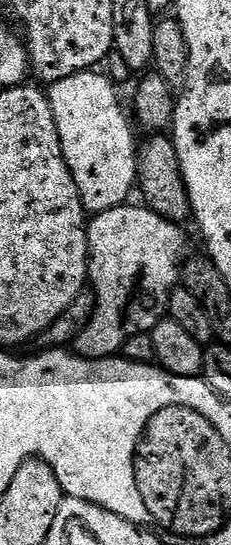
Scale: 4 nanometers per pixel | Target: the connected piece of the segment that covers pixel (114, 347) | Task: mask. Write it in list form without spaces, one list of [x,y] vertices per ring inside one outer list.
[[[127,203],[125,205],[117,205],[103,213],[93,214],[89,218],[88,228],[86,234],[88,235],[88,247],[90,248],[90,271],[89,271],[89,284],[94,291],[94,298],[96,299],[96,307],[92,311],[90,322],[82,328],[81,333],[74,338],[72,342],[73,352],[77,353],[79,357],[87,357],[93,361],[99,361],[102,357],[112,357],[121,354],[124,343],[128,343],[128,339],[132,339],[132,335],[140,335],[141,333],[153,333],[158,322],[167,316],[170,307],[170,296],[174,289],[179,288],[180,278],[182,275],[182,266],[184,258],[187,256],[186,250],[186,237],[181,233],[179,226],[175,222],[164,219],[160,215],[156,215],[156,211],[146,208],[145,204]]]

